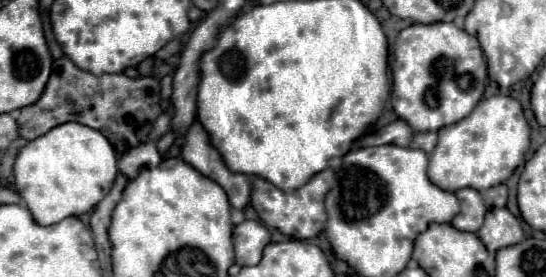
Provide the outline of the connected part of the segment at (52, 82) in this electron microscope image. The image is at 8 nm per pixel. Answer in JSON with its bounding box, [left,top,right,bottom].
[17,56,161,152]

